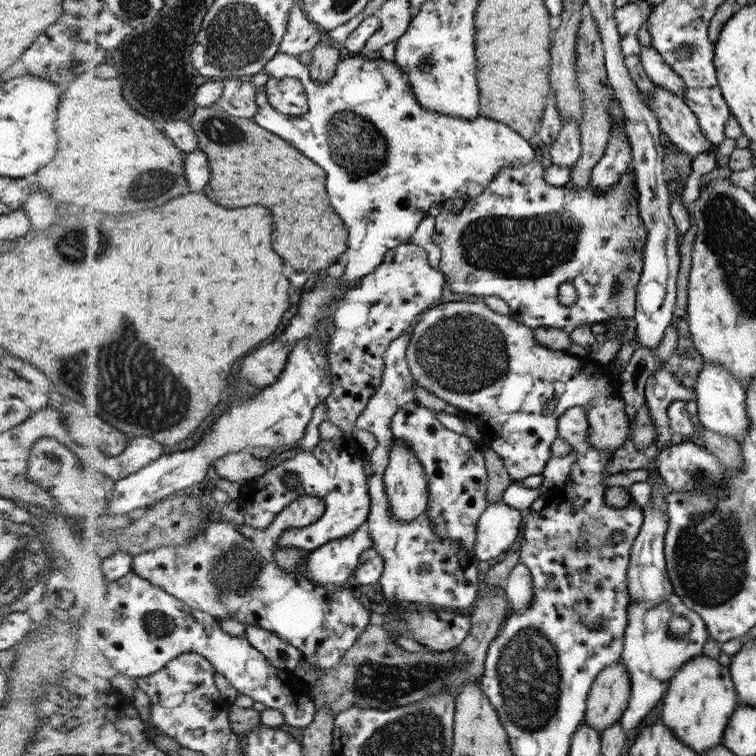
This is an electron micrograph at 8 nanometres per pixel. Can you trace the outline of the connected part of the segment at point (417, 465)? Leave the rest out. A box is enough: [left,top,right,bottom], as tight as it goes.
[384,437,429,522]

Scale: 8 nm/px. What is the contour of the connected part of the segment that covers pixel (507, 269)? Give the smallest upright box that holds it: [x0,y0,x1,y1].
[432,160,649,333]

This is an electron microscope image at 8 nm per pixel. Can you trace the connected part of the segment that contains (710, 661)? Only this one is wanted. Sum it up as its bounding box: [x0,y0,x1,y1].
[662,655,739,754]

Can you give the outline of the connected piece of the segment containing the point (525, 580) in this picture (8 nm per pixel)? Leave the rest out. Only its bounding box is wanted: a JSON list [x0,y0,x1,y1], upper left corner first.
[504,562,533,614]

